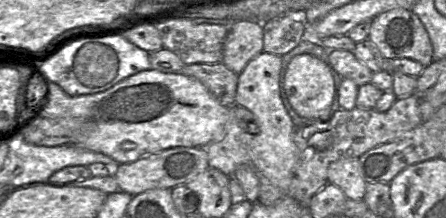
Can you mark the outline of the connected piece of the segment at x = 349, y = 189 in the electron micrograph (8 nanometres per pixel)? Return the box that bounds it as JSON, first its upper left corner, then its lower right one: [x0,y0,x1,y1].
[328,158,367,200]

